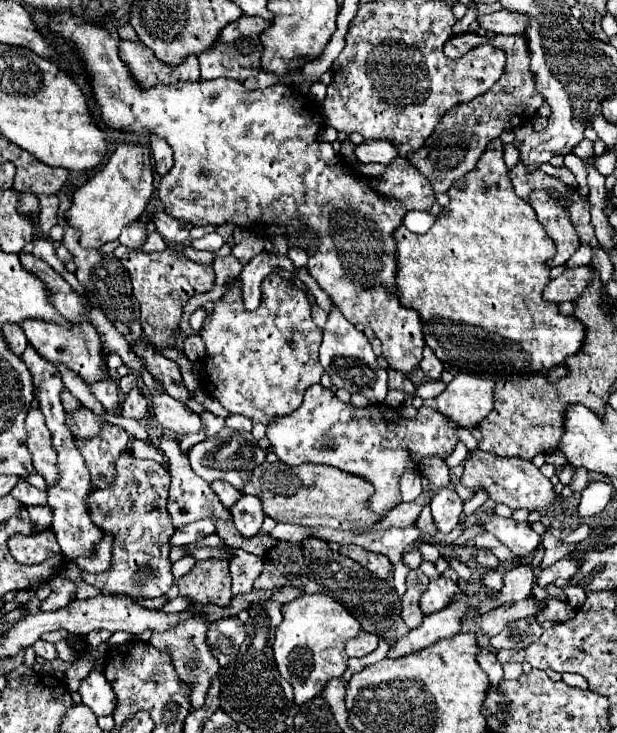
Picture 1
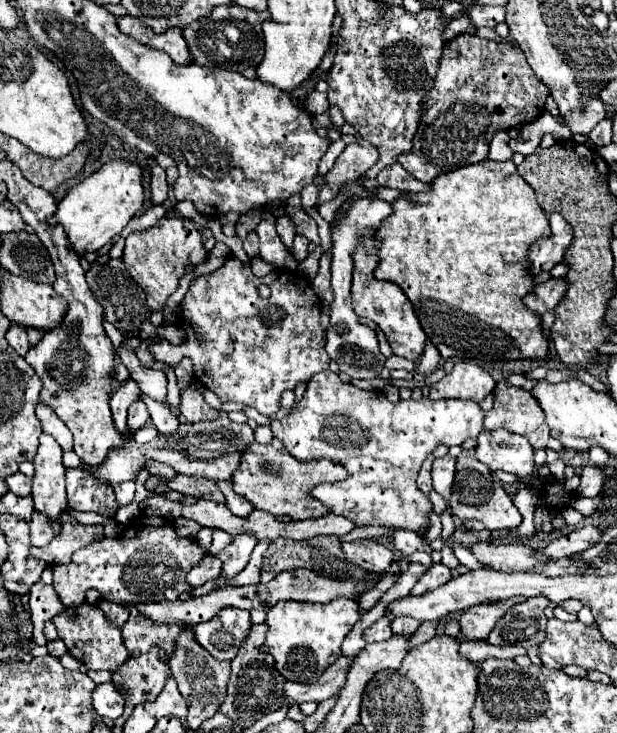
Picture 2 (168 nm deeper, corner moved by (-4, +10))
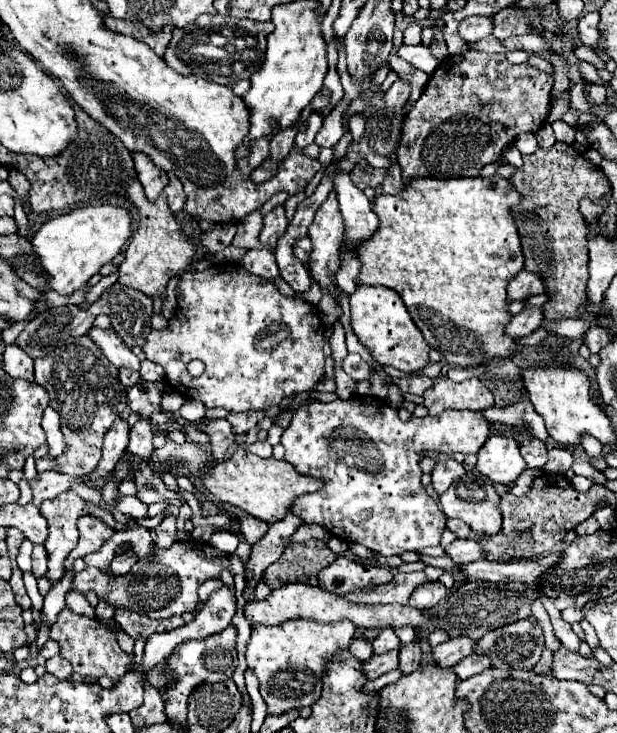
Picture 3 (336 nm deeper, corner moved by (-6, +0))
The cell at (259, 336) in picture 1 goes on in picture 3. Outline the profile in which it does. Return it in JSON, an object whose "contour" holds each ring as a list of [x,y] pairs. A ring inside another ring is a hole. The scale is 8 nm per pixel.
{"contour":[[[239,263],[215,265],[203,273],[185,271],[179,275],[177,283],[179,305],[177,313],[169,319],[167,329],[151,331],[143,351],[149,361],[165,369],[165,379],[183,397],[201,401],[207,409],[223,407],[227,411],[243,413],[251,409],[265,411],[279,405],[283,397],[299,391],[311,391],[325,375],[323,357],[323,323],[319,309],[303,299],[283,297],[275,283],[251,275]],[[201,359],[205,363],[205,373],[201,377],[191,377],[187,371],[189,361]]]}

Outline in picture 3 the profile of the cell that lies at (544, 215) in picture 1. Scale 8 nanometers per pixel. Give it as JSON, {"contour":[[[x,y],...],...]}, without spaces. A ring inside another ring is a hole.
{"contour":[[[521,271],[517,273],[507,287],[507,303],[511,301],[523,301],[531,295],[539,295],[543,293],[543,283],[537,275],[531,275],[529,271]]]}

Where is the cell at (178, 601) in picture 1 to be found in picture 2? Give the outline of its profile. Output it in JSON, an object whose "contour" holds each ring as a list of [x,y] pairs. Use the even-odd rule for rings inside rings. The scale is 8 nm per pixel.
{"contour":[[[268,541],[258,542],[251,554],[249,563],[247,563],[241,573],[237,573],[235,577],[219,577],[219,579],[207,581],[205,585],[195,587],[195,595],[205,595],[205,593],[209,593],[209,591],[213,591],[213,589],[217,589],[217,587],[244,586],[260,583],[263,555],[265,555],[268,546]]]}

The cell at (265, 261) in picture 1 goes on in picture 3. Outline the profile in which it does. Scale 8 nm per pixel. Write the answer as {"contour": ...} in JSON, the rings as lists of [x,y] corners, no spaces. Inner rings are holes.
{"contour":[[[279,205],[275,207],[271,213],[265,215],[265,223],[263,223],[263,229],[259,233],[259,241],[263,245],[269,245],[269,247],[275,247],[277,239],[285,233],[287,229],[287,217],[285,217],[285,207]]]}

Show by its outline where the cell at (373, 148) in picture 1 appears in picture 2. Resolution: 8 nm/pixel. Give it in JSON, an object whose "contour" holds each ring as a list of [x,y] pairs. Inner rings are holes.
{"contour":[[[357,139],[355,143],[349,143],[345,151],[337,157],[333,169],[325,175],[327,185],[319,191],[319,205],[325,201],[331,201],[345,181],[357,179],[359,175],[363,175],[369,167],[375,165],[377,159],[379,159],[377,147],[369,145],[369,141]]]}

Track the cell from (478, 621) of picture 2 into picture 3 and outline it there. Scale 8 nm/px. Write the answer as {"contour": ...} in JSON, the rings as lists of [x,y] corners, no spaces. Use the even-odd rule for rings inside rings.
{"contour":[[[459,635],[437,647],[431,647],[431,657],[433,657],[435,665],[439,665],[441,669],[449,669],[449,667],[457,665],[461,659],[469,657],[473,653],[473,645],[475,645],[473,639]]]}

